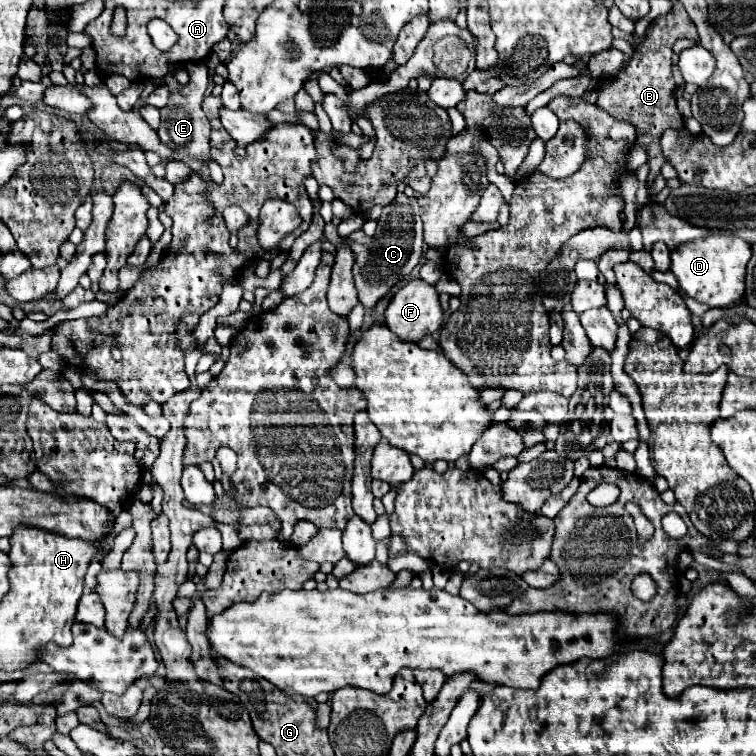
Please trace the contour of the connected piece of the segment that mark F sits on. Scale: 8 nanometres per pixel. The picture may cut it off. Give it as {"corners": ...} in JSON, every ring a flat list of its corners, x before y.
{"corners":[[411,280,407,282,389,302,387,310,385,310,385,324,391,332,395,332,401,340,409,340,409,342,419,342,423,336,433,334,437,330,443,328,445,322,445,314,443,308,439,304,439,294,435,290,435,286,429,286,423,280]]}

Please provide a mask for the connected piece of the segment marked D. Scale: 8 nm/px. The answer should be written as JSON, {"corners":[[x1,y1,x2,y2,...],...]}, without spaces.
{"corners":[[715,232,705,240,695,240,679,246,671,252,671,272,677,276,679,286,697,302,703,302,711,308,727,308,745,294,745,274,747,262,751,258,751,246,737,238,735,234]]}

